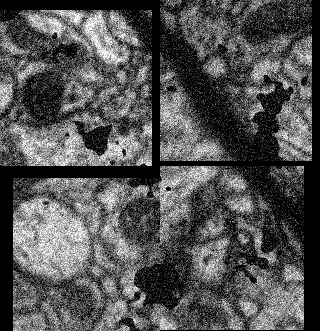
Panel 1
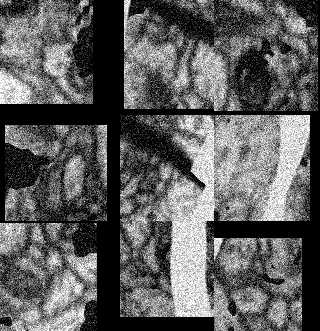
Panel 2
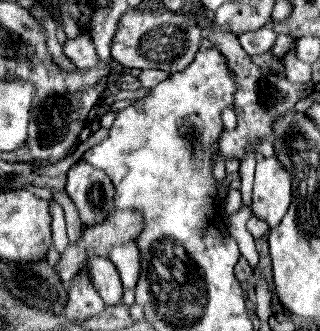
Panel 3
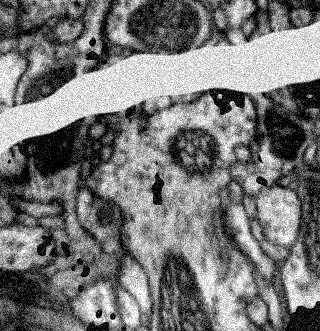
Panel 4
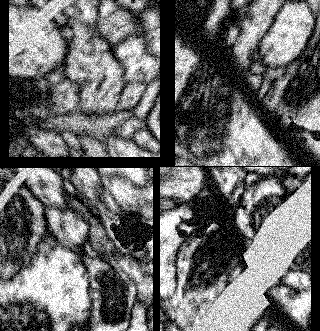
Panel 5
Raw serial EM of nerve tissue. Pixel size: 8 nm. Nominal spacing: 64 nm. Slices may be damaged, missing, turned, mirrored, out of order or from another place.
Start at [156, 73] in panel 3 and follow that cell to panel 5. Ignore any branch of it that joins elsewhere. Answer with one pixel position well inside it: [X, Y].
[297, 280]

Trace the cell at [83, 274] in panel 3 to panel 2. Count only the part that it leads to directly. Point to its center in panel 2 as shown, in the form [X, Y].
[65, 289]

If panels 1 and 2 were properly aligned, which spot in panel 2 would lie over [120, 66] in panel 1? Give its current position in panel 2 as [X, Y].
[130, 156]

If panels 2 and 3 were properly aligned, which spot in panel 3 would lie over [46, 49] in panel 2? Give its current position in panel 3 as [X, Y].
[72, 174]

